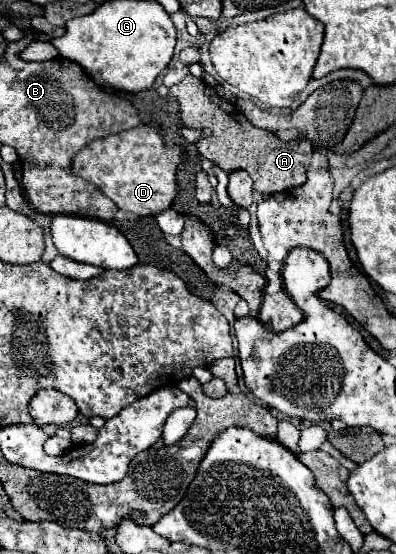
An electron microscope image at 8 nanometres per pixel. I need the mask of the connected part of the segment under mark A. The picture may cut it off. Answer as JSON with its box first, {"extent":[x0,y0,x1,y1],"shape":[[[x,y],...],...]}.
{"extent":[170,75,312,195],"shape":[[[186,75],[178,85],[172,85],[170,93],[180,105],[180,119],[186,127],[210,129],[210,137],[196,141],[196,149],[226,173],[246,169],[254,181],[254,191],[262,195],[274,195],[306,183],[306,169],[312,159],[312,143],[306,137],[282,141],[274,133],[254,127],[234,103],[222,101],[212,87],[206,87],[206,83],[194,75]]]}

